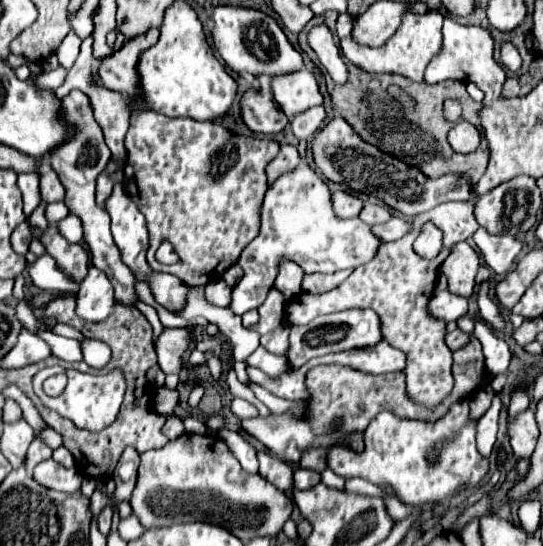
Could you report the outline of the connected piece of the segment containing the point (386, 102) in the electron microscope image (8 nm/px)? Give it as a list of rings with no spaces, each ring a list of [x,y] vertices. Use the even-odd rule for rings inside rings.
[[[314,16],[305,28],[299,33],[298,42],[301,48],[309,54],[309,58],[318,66],[326,76],[327,90],[330,98],[333,98],[333,108],[339,110],[339,114],[353,126],[353,130],[357,130],[357,134],[367,140],[369,144],[381,148],[383,152],[403,160],[405,164],[419,168],[425,176],[429,178],[437,178],[443,174],[457,174],[457,176],[469,176],[469,186],[471,192],[477,196],[475,186],[479,182],[479,178],[483,176],[487,162],[489,162],[489,148],[487,148],[487,140],[481,131],[481,146],[471,152],[471,154],[457,154],[449,142],[447,142],[447,132],[451,128],[451,124],[445,120],[443,116],[443,102],[445,98],[453,98],[453,100],[461,100],[462,116],[464,120],[481,128],[479,123],[479,112],[483,108],[483,102],[471,100],[471,96],[465,90],[463,82],[457,80],[447,80],[447,82],[439,82],[439,84],[413,84],[409,78],[405,78],[397,74],[383,74],[380,76],[371,76],[359,68],[355,68],[349,62],[349,78],[345,84],[335,86],[336,84],[328,77],[326,70],[317,60],[315,52],[309,48],[307,37],[309,28],[313,28],[325,21]],[[389,84],[397,84],[403,90],[407,90],[415,100],[417,100],[417,108],[413,112],[403,112],[403,108],[387,94],[387,86]]]

